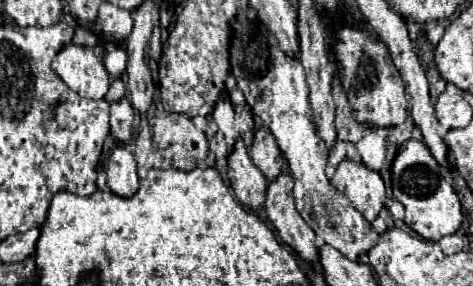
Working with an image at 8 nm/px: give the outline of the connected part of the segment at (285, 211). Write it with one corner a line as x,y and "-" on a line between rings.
280,173
276,179
266,183
266,201
264,209
268,219
278,229
282,241
294,249
302,259
314,261
318,257
318,247
314,243
316,233
310,225
298,215
292,199
294,179
288,173

